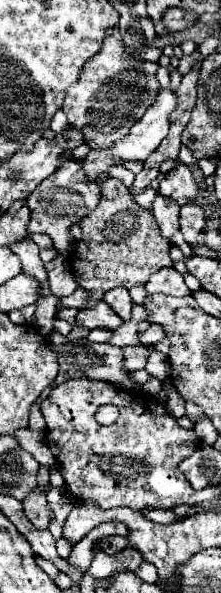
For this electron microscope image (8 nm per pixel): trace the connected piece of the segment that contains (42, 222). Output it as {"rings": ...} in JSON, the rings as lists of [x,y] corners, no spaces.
{"rings":[[[75,157],[65,159],[65,163],[55,171],[47,181],[41,181],[39,189],[27,197],[27,205],[31,209],[31,221],[29,221],[29,233],[45,233],[53,239],[55,249],[59,249],[61,255],[69,257],[75,251],[75,237],[71,235],[71,227],[81,223],[81,219],[93,211],[99,205],[101,187],[91,181],[81,163]]]}

